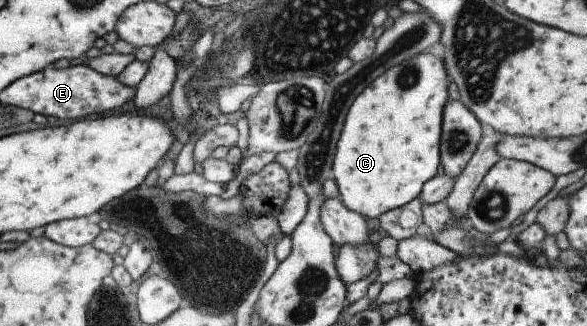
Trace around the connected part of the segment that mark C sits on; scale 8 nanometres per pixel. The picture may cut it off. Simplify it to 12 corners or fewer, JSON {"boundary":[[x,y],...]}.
{"boundary":[[422,52],[352,100],[342,205],[378,217],[438,171],[446,69]]}

